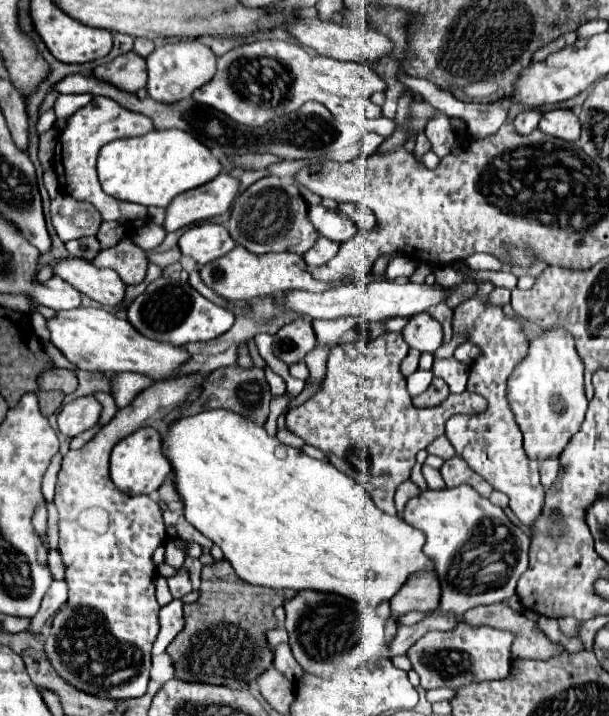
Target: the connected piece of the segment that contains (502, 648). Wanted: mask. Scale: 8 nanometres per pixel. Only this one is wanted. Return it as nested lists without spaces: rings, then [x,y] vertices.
[[[458,620],[452,630],[446,632],[428,632],[426,636],[418,638],[414,646],[406,652],[412,668],[420,676],[420,686],[424,690],[432,688],[460,688],[470,682],[482,680],[500,680],[506,678],[510,672],[510,644],[512,634],[504,630],[496,630],[490,626],[468,626],[466,622]]]

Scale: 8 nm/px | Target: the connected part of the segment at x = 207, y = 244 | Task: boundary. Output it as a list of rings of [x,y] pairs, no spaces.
[[[196,224],[180,236],[182,256],[190,256],[198,264],[214,262],[216,258],[228,254],[236,242],[222,224]]]

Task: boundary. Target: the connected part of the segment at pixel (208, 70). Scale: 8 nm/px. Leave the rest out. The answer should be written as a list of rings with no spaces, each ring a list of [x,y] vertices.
[[[196,40],[194,42],[174,42],[174,44],[158,46],[152,54],[148,54],[146,68],[148,68],[148,84],[146,84],[148,96],[158,102],[174,104],[184,98],[190,98],[194,90],[198,90],[200,86],[204,86],[206,82],[214,78],[216,56],[210,50],[210,46],[196,42]]]

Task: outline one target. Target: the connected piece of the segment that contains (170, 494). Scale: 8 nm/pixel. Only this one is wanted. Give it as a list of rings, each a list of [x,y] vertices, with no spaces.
[[[166,480],[166,482],[158,488],[158,496],[160,496],[160,500],[166,502],[166,504],[170,504],[170,502],[174,502],[174,500],[180,500],[180,498],[178,498],[178,492],[176,492],[174,486],[172,486],[172,480]]]

